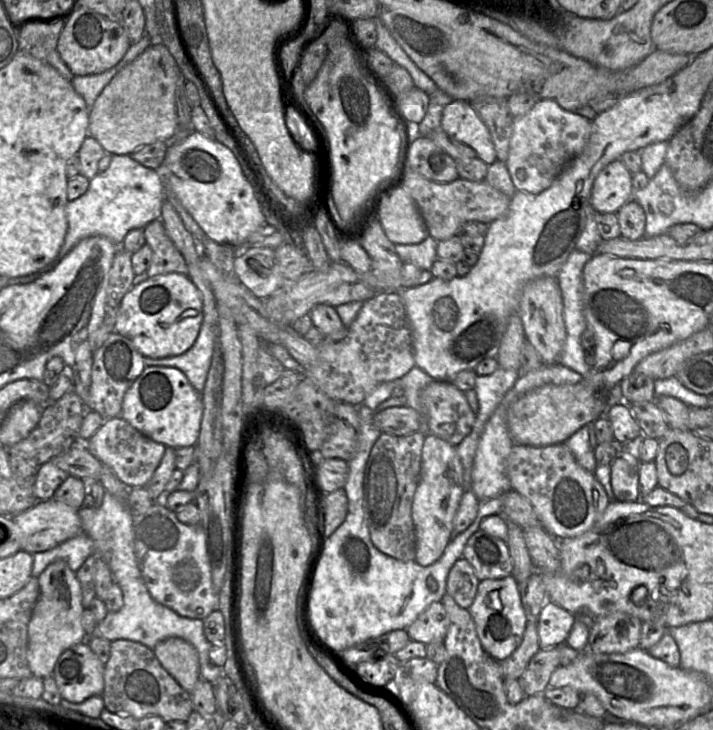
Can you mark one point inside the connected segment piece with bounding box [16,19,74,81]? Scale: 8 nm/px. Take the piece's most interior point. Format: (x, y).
(39, 39)

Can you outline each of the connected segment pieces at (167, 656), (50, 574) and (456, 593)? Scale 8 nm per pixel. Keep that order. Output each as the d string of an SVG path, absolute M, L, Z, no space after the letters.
M169 637L157 643L154 654L166 671L189 693L201 678L199 655L188 641Z
M64 560L51 563L39 576L40 593L28 625L27 662L33 676L44 679L53 673L60 655L86 640L82 626L82 589L76 573Z
M461 557L449 571L446 593L460 607L469 609L475 599L479 582L470 563Z

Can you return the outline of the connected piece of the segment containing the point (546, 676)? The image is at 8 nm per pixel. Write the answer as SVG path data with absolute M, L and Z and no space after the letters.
M560 648L540 649L519 678L526 696L543 694L552 673L560 666Z

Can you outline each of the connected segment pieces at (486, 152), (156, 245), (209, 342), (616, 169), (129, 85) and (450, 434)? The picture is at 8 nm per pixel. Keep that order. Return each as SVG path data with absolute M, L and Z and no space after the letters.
M453 100L449 103L443 110L440 128L472 148L487 165L497 161L489 129L468 101Z
M155 219L143 228L146 243L152 249L152 261L149 268L135 275L133 285L156 275L179 273L188 275L188 268L181 253L168 237L161 219Z
M202 322L199 334L192 347L185 353L165 358L143 356L148 366L166 366L177 368L187 377L192 387L202 394L211 364L214 348L214 324Z
M620 159L614 160L596 177L591 204L597 212L617 213L631 199L632 174Z
M163 43L151 44L99 94L89 113L89 135L99 142L106 154L117 155L130 155L157 141L170 142L179 132L175 94L185 81L167 47Z
M433 380L421 391L424 417L427 418L427 431L453 446L457 446L472 430L476 414L471 409L465 394L451 381Z

